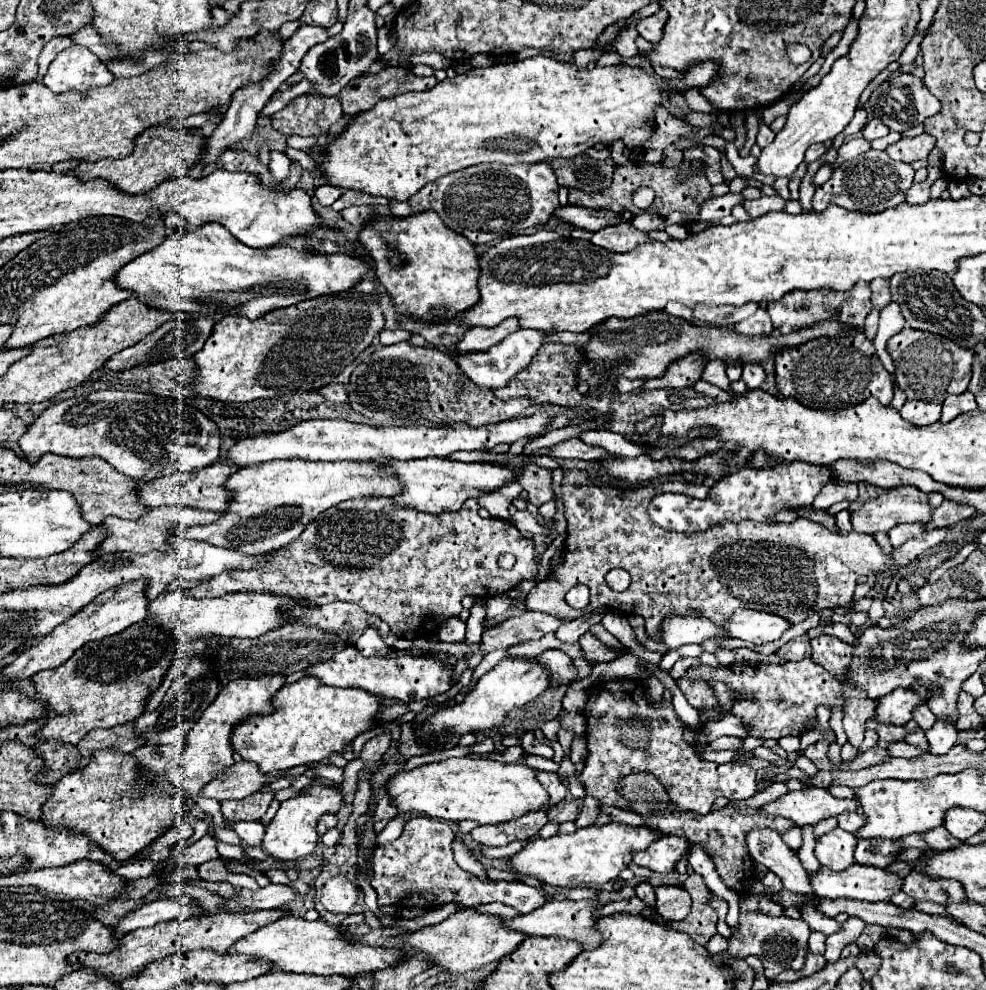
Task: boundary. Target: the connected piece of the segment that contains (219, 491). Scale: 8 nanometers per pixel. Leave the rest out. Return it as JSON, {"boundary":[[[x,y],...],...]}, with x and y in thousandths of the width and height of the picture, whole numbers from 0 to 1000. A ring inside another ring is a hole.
{"boundary":[[[218,467],[210,473],[204,473],[200,477],[180,477],[169,483],[159,483],[149,489],[141,491],[141,501],[147,511],[194,511],[194,513],[206,513],[216,517],[228,517],[228,511],[232,509],[232,499],[228,499],[228,483],[232,479],[238,479],[240,471],[236,467]]]}

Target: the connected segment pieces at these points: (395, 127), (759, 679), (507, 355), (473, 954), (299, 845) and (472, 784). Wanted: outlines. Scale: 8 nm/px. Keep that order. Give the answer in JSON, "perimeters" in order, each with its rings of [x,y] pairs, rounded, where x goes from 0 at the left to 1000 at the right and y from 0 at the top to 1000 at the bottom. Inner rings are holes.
{"perimeters":[[[[543,57],[518,65],[498,65],[480,69],[459,81],[449,81],[431,93],[415,93],[382,103],[376,111],[358,117],[354,129],[334,145],[332,162],[326,166],[328,176],[336,186],[358,190],[380,198],[413,202],[431,186],[488,164],[508,166],[545,166],[559,160],[581,160],[603,145],[620,147],[632,141],[634,147],[652,147],[664,131],[664,111],[672,107],[672,97],[693,95],[701,89],[711,91],[729,75],[729,65],[723,61],[701,65],[691,79],[676,81],[648,67],[605,67],[601,71],[585,69],[563,59]]],[[[816,665],[810,669],[798,669],[796,673],[743,671],[743,673],[735,673],[735,675],[721,675],[721,673],[701,675],[687,691],[689,691],[691,699],[695,701],[695,705],[699,707],[699,711],[707,717],[721,715],[727,711],[727,707],[723,703],[723,695],[717,687],[731,687],[739,695],[754,699],[756,703],[762,703],[762,705],[747,707],[743,711],[741,721],[754,725],[754,729],[760,735],[760,741],[774,745],[774,747],[778,747],[778,745],[790,747],[794,743],[812,741],[814,731],[827,725],[827,713],[831,713],[831,711],[839,711],[841,715],[845,715],[847,709],[853,715],[857,711],[857,705],[853,701],[853,689],[847,683],[843,683],[835,673],[827,671],[823,665]]],[[[528,331],[520,337],[516,337],[510,345],[502,347],[498,354],[484,356],[484,358],[468,358],[468,360],[461,362],[461,366],[468,372],[468,376],[476,384],[480,384],[486,392],[508,392],[508,390],[514,390],[516,384],[537,368],[537,364],[545,358],[545,354],[549,352],[555,337],[559,337],[559,335]]],[[[468,917],[461,923],[457,923],[453,929],[449,929],[447,933],[431,935],[425,941],[421,941],[419,958],[435,964],[447,980],[468,984],[468,982],[488,978],[490,974],[508,970],[512,964],[518,964],[520,960],[524,960],[524,956],[532,947],[534,943],[512,937],[508,925],[486,923],[482,917]]],[[[317,788],[311,794],[309,802],[285,810],[285,816],[281,818],[279,826],[275,828],[275,832],[271,834],[271,838],[267,842],[267,851],[265,851],[267,861],[271,861],[281,871],[293,871],[293,869],[299,871],[303,867],[309,867],[322,855],[324,842],[319,838],[319,832],[322,832],[324,824],[342,822],[346,812],[348,812],[348,806],[346,806],[346,800],[342,796],[332,796],[332,794],[324,792],[322,788]]],[[[476,764],[429,772],[417,780],[407,778],[392,788],[392,802],[407,820],[431,822],[453,830],[482,828],[486,832],[508,832],[557,814],[557,802],[549,790],[545,790],[541,776]]]]}

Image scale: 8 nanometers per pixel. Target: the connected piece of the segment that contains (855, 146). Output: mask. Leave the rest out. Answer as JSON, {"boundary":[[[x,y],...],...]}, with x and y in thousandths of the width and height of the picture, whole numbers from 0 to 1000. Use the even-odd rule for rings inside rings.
{"boundary":[[[867,139],[867,141],[861,141],[861,143],[855,143],[855,147],[851,149],[851,160],[847,166],[843,166],[845,170],[853,168],[853,164],[857,162],[863,162],[863,160],[869,160],[871,156],[883,152],[883,143],[877,141],[877,139]]]}

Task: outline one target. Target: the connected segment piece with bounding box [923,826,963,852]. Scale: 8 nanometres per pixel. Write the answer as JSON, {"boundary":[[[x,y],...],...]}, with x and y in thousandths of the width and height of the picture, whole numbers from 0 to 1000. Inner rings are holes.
{"boundary":[[[956,834],[944,838],[944,840],[938,840],[936,842],[938,848],[940,848],[940,855],[944,855],[944,859],[950,859],[950,861],[958,861],[958,859],[967,859],[971,855],[975,855],[977,851],[967,846]]]}

